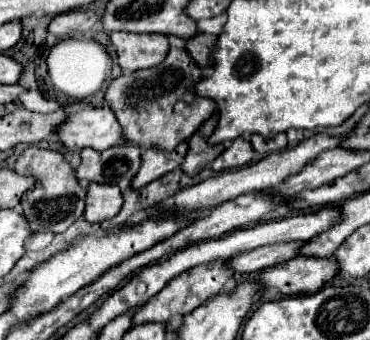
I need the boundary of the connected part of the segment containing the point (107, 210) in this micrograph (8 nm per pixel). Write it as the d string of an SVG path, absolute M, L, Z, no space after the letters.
M89 183L87 187L87 207L85 207L85 219L89 223L111 219L119 213L123 205L123 195L119 185L109 183Z

